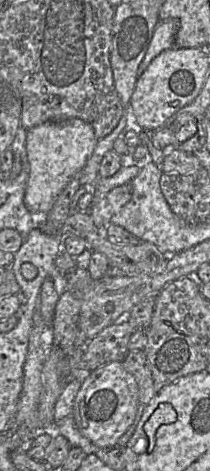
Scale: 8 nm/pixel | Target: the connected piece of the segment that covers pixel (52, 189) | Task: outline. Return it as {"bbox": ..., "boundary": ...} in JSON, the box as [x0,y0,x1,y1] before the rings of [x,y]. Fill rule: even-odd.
{"bbox":[24,119,97,213],"boundary":[[[81,119],[46,122],[27,130],[26,151],[29,177],[24,203],[31,213],[47,213],[68,182],[84,168],[97,138],[93,127]]]}

